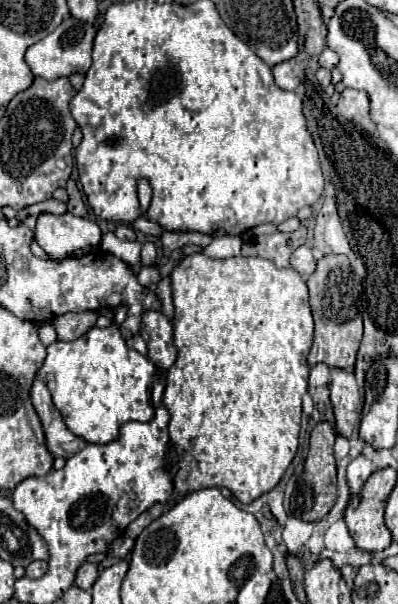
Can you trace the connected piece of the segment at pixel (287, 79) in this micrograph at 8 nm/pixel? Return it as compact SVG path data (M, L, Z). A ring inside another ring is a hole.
M291 60L277 64L273 68L273 76L275 76L275 84L283 90L295 90L299 86L299 78L293 72L293 62Z

